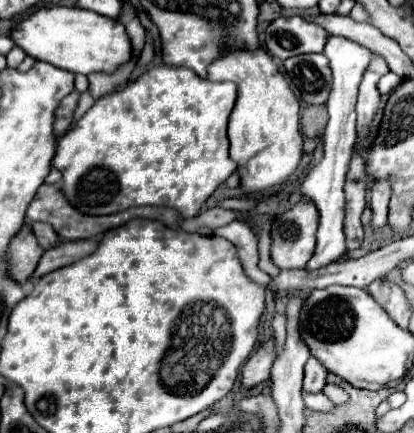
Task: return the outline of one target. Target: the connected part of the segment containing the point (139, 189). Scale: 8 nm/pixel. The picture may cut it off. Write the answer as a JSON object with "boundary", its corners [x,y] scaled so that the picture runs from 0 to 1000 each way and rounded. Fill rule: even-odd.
{"boundary":[[[372,155],[324,192],[242,224],[213,261],[140,326],[130,386],[150,400],[159,460],[198,492],[271,497],[309,478],[367,473],[420,478],[444,506],[473,501],[498,460],[565,395],[570,376],[551,363],[551,270],[565,252],[575,210],[565,192],[517,192],[483,182],[449,155]]]}

